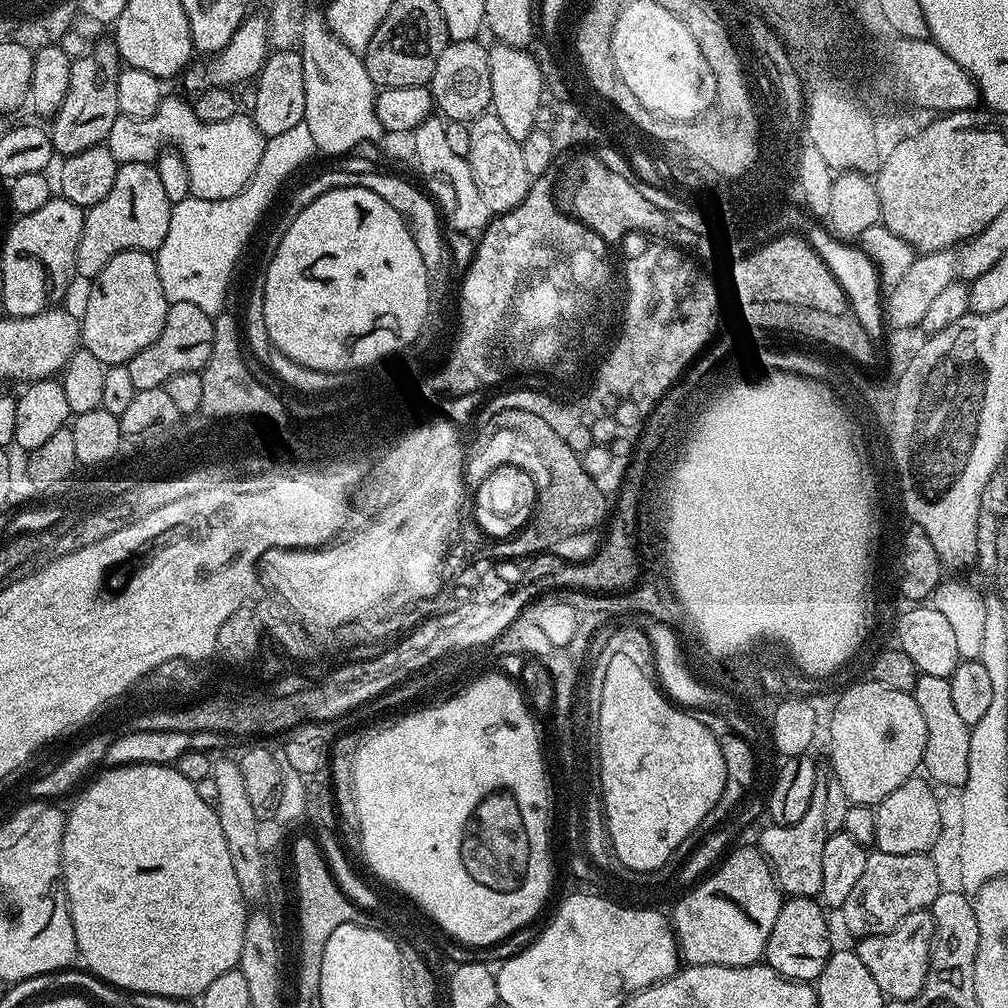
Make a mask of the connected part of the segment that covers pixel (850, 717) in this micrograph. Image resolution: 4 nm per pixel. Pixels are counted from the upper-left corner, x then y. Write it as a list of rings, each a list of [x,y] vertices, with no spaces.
[[[849,683],[849,688],[845,687],[835,697],[832,721],[828,724],[828,744],[832,747],[831,775],[842,782],[849,801],[875,806],[886,794],[898,790],[902,782],[917,775],[924,763],[926,722],[911,692],[867,683]]]

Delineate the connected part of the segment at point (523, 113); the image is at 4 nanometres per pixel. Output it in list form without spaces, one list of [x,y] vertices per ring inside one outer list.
[[[496,42],[488,48],[490,62],[490,86],[492,87],[491,111],[506,129],[506,134],[515,140],[525,140],[534,128],[534,118],[546,95],[545,80],[540,71],[540,61],[524,48]]]

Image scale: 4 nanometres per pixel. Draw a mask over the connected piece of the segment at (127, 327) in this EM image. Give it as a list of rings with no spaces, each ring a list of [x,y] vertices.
[[[126,250],[122,254],[114,254],[114,258],[110,258],[110,262],[102,266],[102,270],[91,284],[92,289],[84,300],[84,316],[82,315],[80,320],[82,347],[90,350],[90,354],[94,354],[94,358],[98,358],[98,362],[102,362],[105,366],[127,364],[134,358],[134,354],[146,350],[146,346],[150,346],[154,338],[162,334],[162,326],[166,322],[169,302],[162,290],[162,282],[158,278],[155,255],[138,250]]]

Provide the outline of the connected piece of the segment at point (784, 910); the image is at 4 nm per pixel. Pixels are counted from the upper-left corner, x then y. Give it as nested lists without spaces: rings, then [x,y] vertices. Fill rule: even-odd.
[[[788,896],[778,910],[778,918],[770,930],[762,960],[786,980],[815,982],[822,974],[828,957],[834,951],[828,937],[828,920],[819,899],[810,896]]]

